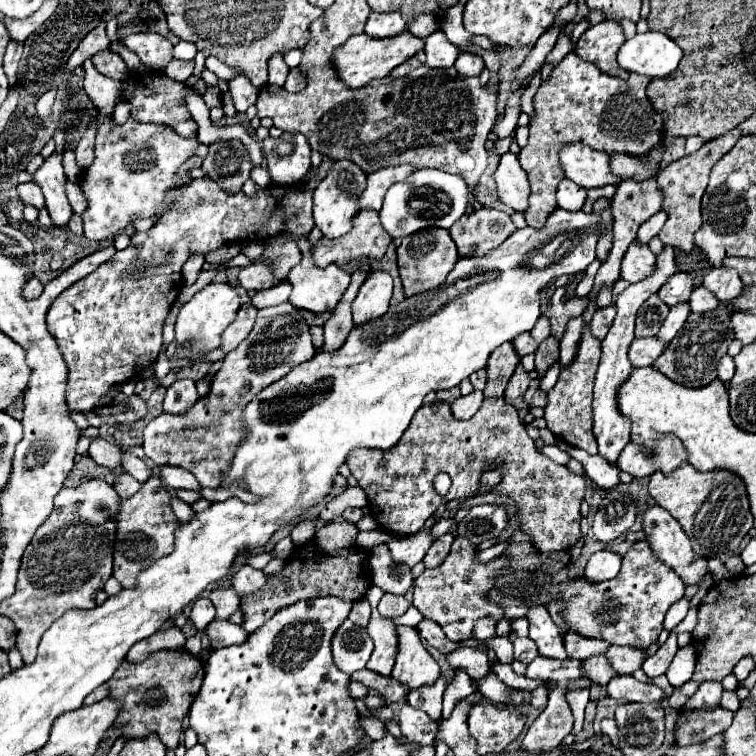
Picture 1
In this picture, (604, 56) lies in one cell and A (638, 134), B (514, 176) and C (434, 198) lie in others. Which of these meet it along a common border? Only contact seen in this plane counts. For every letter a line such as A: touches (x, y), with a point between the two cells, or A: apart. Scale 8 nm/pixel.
A: touches (598, 68)
B: apart
C: apart

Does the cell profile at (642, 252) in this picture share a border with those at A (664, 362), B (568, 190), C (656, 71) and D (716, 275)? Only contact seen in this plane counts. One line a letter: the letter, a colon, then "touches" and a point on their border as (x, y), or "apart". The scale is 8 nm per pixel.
A: apart
B: apart
C: apart
D: apart

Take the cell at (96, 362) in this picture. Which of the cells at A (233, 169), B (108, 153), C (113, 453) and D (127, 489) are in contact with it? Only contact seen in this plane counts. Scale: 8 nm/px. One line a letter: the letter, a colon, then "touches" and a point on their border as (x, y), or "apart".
A: touches (222, 187)
B: touches (164, 195)
C: apart
D: apart

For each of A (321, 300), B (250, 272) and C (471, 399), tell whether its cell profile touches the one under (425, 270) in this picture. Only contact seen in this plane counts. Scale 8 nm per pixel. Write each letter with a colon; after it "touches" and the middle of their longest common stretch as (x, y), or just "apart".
A: apart
B: apart
C: apart

